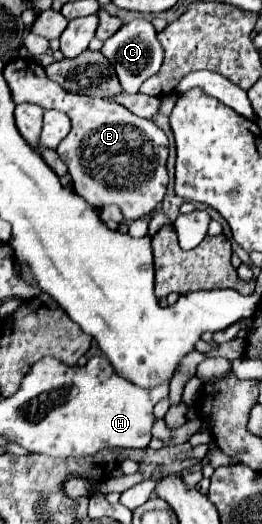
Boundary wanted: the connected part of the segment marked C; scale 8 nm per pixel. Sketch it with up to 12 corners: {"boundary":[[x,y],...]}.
{"boundary":[[145,18],[123,24],[101,52],[127,94],[163,62]]}

